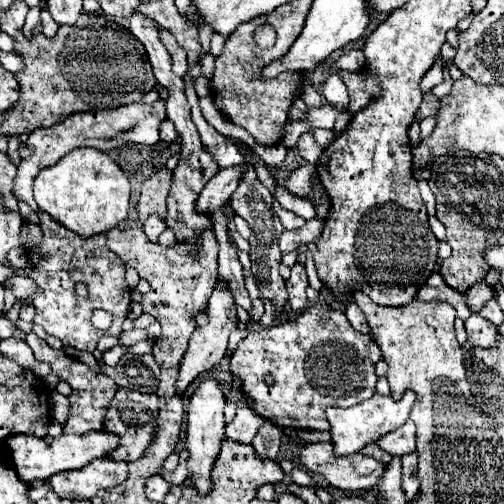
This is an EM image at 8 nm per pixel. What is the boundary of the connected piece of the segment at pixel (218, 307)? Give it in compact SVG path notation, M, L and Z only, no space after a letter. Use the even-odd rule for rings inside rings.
M218 280L216 282L216 288L208 300L208 308L204 310L206 316L208 316L208 324L204 326L198 326L194 332L192 332L192 338L190 338L190 344L188 344L188 350L182 358L182 364L180 364L180 376L178 376L178 392L184 392L188 388L188 384L204 370L212 370L226 354L228 350L228 338L230 334L238 328L238 314L236 314L236 302L234 302L234 296L230 292L230 286L228 282L224 280Z

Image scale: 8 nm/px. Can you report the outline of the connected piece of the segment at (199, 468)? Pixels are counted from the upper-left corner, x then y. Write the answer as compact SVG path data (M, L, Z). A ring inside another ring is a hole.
M206 376L202 384L196 388L196 392L188 398L188 440L186 446L190 450L190 460L188 460L188 478L192 484L198 488L200 494L206 494L210 490L210 470L212 464L220 452L220 444L224 440L224 404L226 396L222 390L222 384L214 376Z

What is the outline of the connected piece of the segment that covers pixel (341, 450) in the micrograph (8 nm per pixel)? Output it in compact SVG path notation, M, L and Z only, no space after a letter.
M406 390L400 400L394 400L390 396L382 396L382 394L374 394L366 402L360 402L356 406L346 408L346 410L344 408L336 408L336 406L330 406L326 410L326 416L328 416L330 426L332 426L330 428L330 434L332 434L332 442L334 442L334 452L340 454L340 456L356 454L366 444L376 442L384 434L396 430L398 426L402 426L410 418L410 410L412 410L414 400L416 400L416 394L412 390Z

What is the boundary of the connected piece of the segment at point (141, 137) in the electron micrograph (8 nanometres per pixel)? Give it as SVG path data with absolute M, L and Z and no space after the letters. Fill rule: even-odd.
M158 98L152 104L134 102L134 104L114 108L114 110L77 112L72 114L70 118L66 118L64 122L54 124L52 128L38 128L26 140L26 144L34 148L34 154L30 158L20 160L18 176L14 180L14 190L12 192L18 200L24 200L28 206L38 210L38 206L34 202L34 196L32 196L32 182L34 182L34 176L42 168L56 164L62 156L66 156L74 148L82 148L82 146L90 146L90 148L96 148L96 150L102 150L102 152L108 152L112 148L118 148L118 146L127 143L152 146L160 140L160 124L164 120L166 120L166 106L164 106L164 100Z

